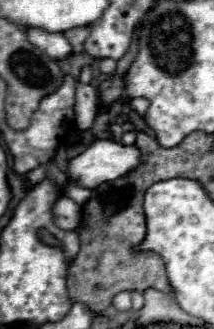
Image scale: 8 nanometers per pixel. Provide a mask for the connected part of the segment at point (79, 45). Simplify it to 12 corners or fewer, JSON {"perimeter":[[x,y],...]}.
{"perimeter":[[89,27],[65,31],[63,35],[83,51],[83,41],[89,35]]}

